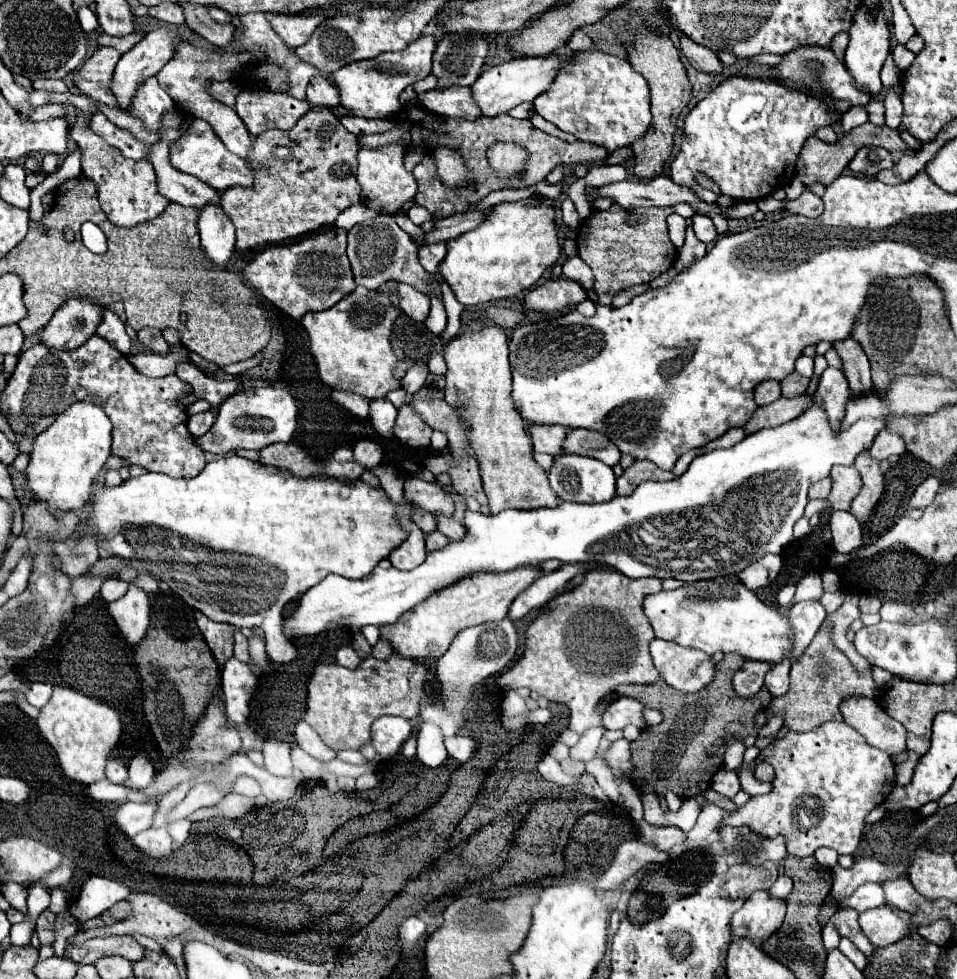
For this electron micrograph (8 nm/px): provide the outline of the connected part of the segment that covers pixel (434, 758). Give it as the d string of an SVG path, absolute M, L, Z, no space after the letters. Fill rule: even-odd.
M423 723L417 735L417 757L427 767L439 767L447 759L447 749L443 743L443 733L437 725Z

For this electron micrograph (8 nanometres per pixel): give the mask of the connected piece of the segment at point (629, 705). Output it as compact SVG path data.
M619 697L603 713L603 727L605 729L625 729L627 725L635 725L639 729L645 729L647 723L643 721L643 709L645 705L639 699Z

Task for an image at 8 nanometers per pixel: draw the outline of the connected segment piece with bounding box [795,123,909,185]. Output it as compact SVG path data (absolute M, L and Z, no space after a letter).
M863 123L861 127L855 127L849 135L841 137L835 145L827 145L823 141L819 141L817 137L809 137L809 141L803 145L801 153L799 153L799 161L795 165L795 177L803 183L803 185L811 185L815 181L823 183L823 185L829 185L831 181L835 181L843 169L849 165L849 161L855 157L855 153L861 149L861 147L869 147L869 145L879 145L891 153L905 153L909 147L907 143L899 137L899 131L895 129L889 129L887 125L873 125L873 123Z

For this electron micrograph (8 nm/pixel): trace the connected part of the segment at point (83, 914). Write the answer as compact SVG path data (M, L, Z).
M93 875L83 883L79 899L69 906L69 912L73 913L79 923L85 923L113 907L117 901L127 899L129 893L131 891L125 885Z

